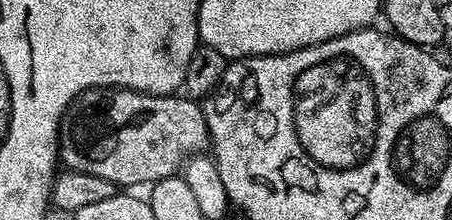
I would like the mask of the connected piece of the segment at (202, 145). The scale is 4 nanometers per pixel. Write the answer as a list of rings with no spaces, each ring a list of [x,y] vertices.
[[[105,87],[88,89],[68,104],[60,119],[58,157],[64,169],[98,175],[98,179],[110,179],[110,183],[118,187],[148,187],[167,177],[177,176],[193,153],[205,152],[209,145],[204,110],[195,100],[184,95],[152,97],[149,93],[139,93],[137,89]]]

